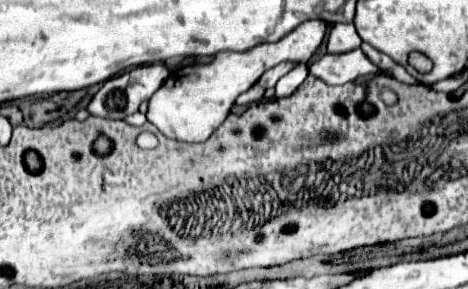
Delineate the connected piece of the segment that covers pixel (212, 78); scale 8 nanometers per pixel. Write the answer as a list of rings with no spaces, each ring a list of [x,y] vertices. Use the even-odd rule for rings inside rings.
[[[307,21],[301,23],[291,35],[285,35],[279,43],[261,43],[251,51],[235,53],[223,51],[215,55],[215,61],[209,65],[189,65],[173,71],[163,87],[149,99],[147,119],[169,139],[185,143],[203,143],[207,141],[217,127],[229,115],[235,99],[251,89],[257,79],[271,67],[283,61],[307,63],[315,49],[321,45],[327,23]]]

